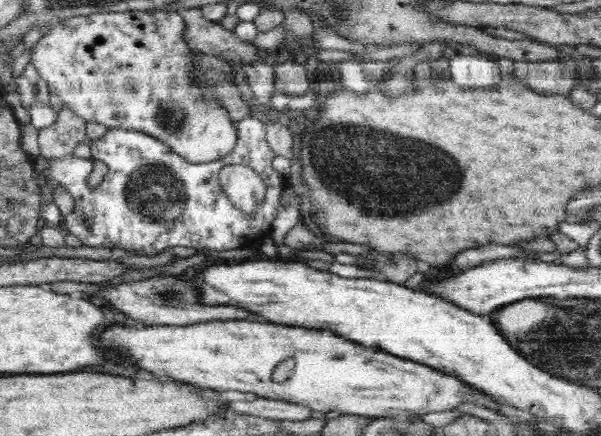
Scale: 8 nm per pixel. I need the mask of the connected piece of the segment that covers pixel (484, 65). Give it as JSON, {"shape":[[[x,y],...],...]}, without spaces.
{"shape":[[[457,54],[448,61],[450,79],[461,88],[497,87],[503,81],[499,64],[485,54]]]}

